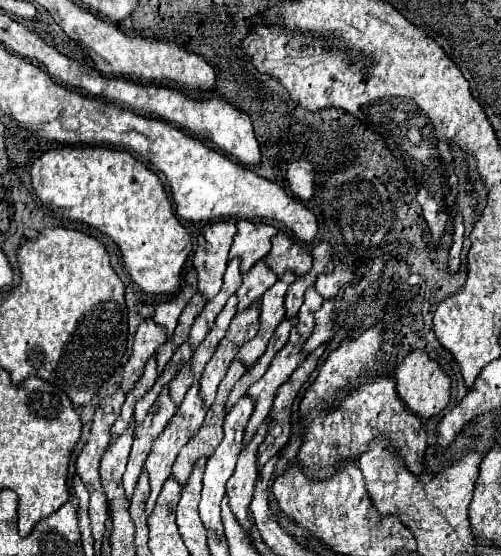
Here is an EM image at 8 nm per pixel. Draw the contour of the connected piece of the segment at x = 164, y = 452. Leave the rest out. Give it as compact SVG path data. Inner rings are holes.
M194 381L182 401L182 405L178 407L176 415L168 421L166 429L160 433L160 437L152 443L152 449L150 449L150 455L146 459L146 471L150 475L150 497L146 501L146 513L152 513L154 509L154 503L156 503L156 497L162 489L162 483L170 477L172 473L172 463L176 459L176 455L180 453L180 449L186 445L186 441L196 433L196 429L200 429L200 425L204 423L204 417L206 417L206 409L204 409L204 399L200 397L200 381Z

